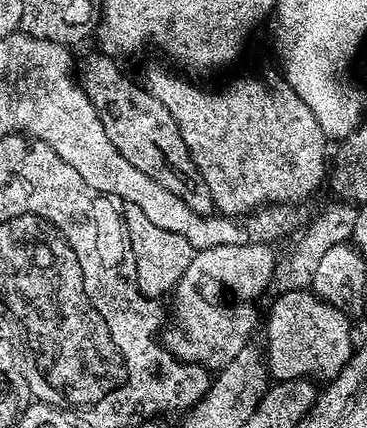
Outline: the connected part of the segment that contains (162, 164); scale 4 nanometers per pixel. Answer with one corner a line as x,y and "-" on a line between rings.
102,53
87,55
77,63
77,83
82,87
101,125
105,127
105,137
109,137
113,149
129,161
145,177
153,177
157,185
169,189
169,193
177,193
193,213
208,216
215,211
213,193
209,193
209,185
201,177
185,141
181,137
181,129
173,121
173,113
157,101
147,91
146,86
134,83
112,56

